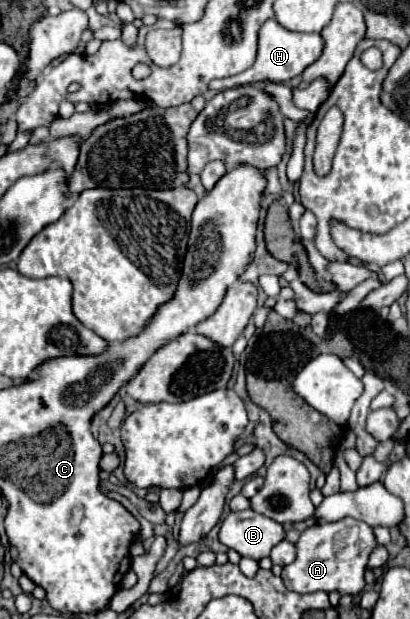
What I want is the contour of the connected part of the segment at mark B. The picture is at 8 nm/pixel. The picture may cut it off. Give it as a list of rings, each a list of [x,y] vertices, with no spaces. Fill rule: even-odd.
[[[251,509],[229,513],[219,529],[219,541],[241,557],[255,561],[269,557],[271,549],[285,537],[283,527]]]

